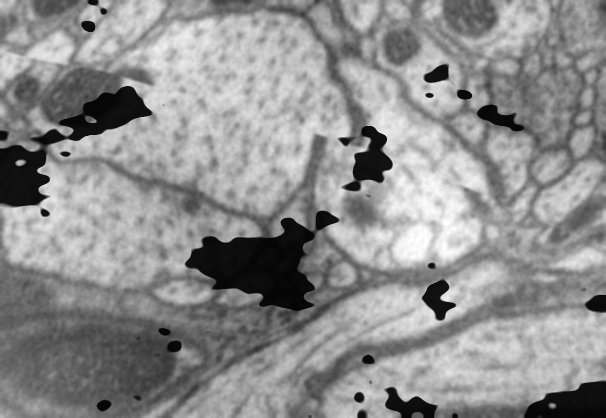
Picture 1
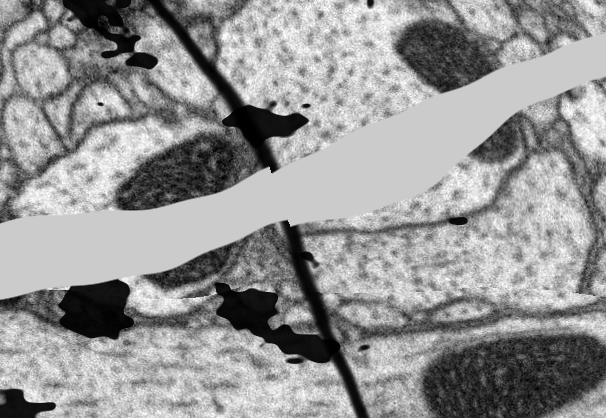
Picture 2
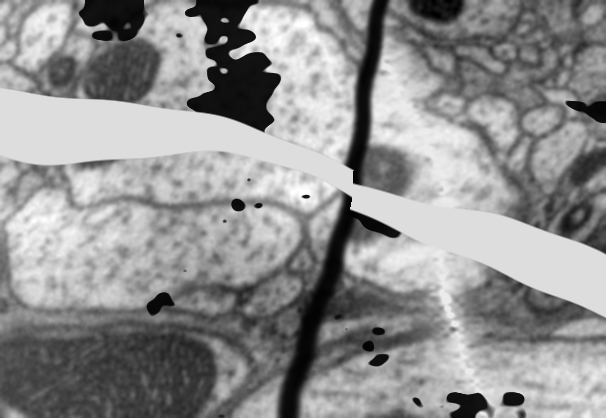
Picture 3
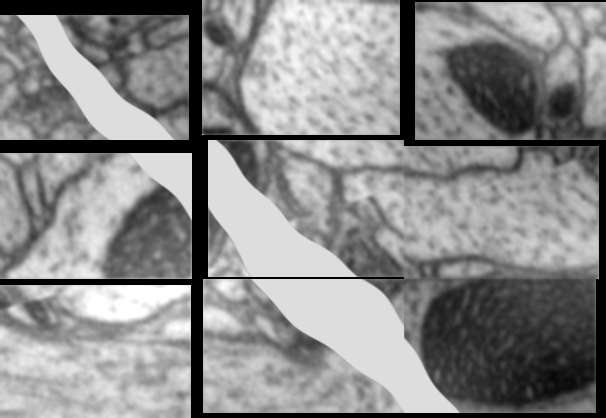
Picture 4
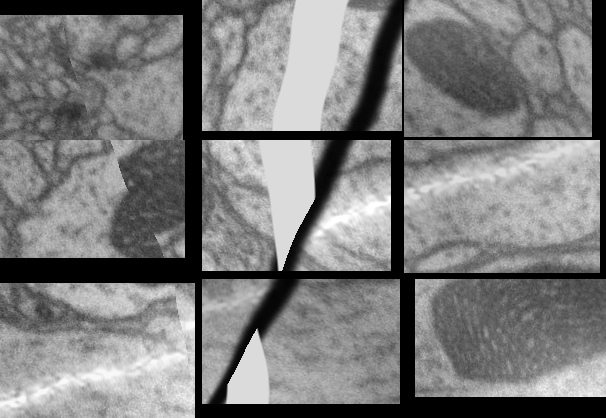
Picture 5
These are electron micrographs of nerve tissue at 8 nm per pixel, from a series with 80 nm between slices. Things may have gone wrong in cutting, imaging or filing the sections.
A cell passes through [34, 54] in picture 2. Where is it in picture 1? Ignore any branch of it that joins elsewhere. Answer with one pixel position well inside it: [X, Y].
[551, 166]

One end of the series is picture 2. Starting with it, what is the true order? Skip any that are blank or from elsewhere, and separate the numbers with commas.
2, 5, 4, 3, 1

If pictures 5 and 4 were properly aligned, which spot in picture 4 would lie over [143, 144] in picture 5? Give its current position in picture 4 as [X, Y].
[144, 193]

